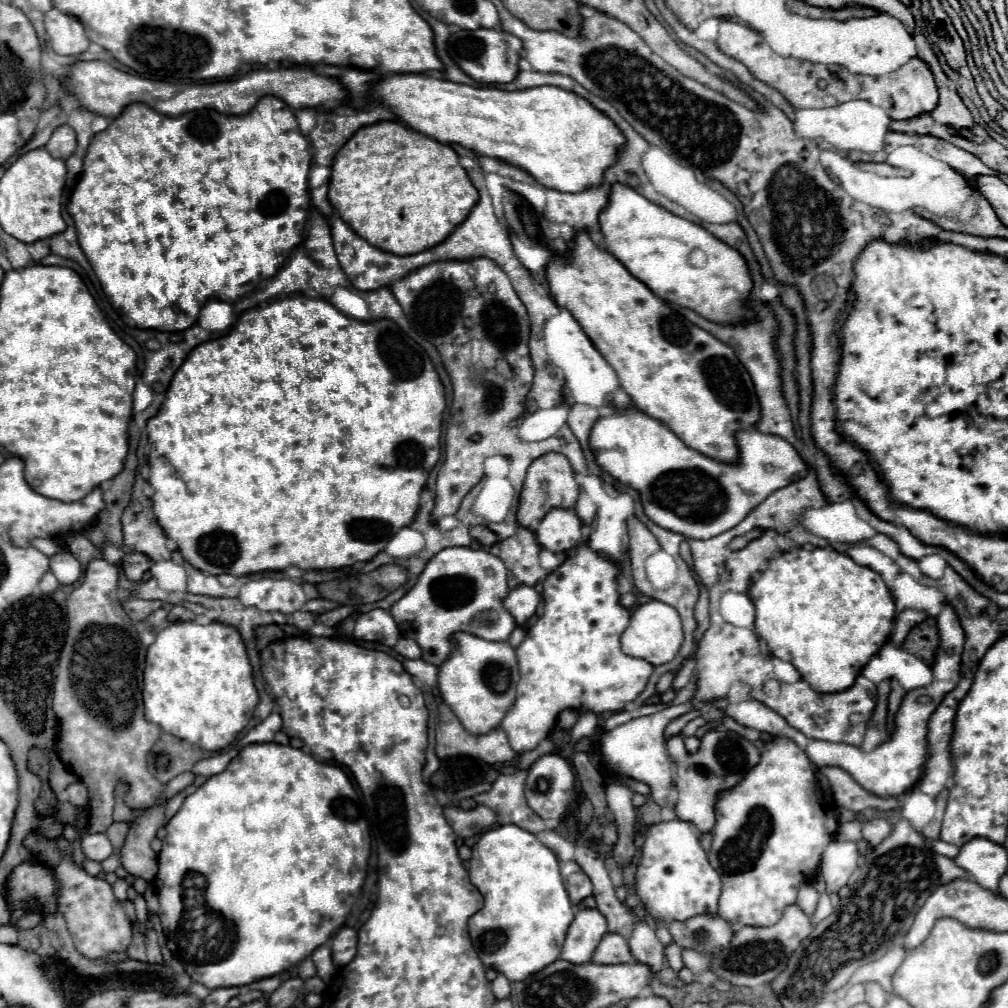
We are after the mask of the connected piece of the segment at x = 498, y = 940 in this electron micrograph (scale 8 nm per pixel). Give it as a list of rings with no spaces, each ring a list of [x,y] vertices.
[[[514,824],[494,826],[474,844],[468,872],[470,882],[484,896],[484,906],[480,910],[482,916],[472,916],[468,920],[470,938],[484,968],[494,968],[510,982],[520,982],[558,960],[566,930],[574,918],[574,910],[560,878],[558,860],[550,848],[546,848],[532,832],[526,832]]]

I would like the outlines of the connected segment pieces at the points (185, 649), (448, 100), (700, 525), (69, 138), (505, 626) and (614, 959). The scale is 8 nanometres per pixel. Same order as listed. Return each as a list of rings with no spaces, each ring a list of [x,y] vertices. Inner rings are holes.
[[[180,620],[160,630],[156,634],[156,640],[148,648],[142,698],[146,708],[146,720],[158,724],[164,732],[194,746],[200,746],[208,752],[218,752],[230,746],[236,736],[246,728],[258,704],[258,692],[252,680],[252,666],[248,662],[246,648],[238,630],[218,622],[202,626],[196,622]]]
[[[394,74],[384,76],[376,84],[372,84],[372,90],[382,100],[382,104],[412,130],[422,132],[442,144],[460,144],[480,156],[488,156],[504,164],[522,168],[538,184],[558,192],[584,192],[584,188],[598,188],[604,182],[604,172],[618,160],[618,152],[626,144],[626,136],[608,114],[592,106],[586,98],[558,86],[508,92],[492,86],[474,88],[434,76]]]
[[[614,410],[594,424],[590,446],[610,476],[640,490],[644,512],[652,522],[686,538],[708,540],[734,528],[774,490],[808,474],[800,454],[784,438],[758,430],[740,430],[736,438],[740,462],[724,464],[688,448],[662,422],[640,410]]]
[[[70,126],[56,128],[54,134],[52,134],[52,138],[50,138],[50,142],[46,144],[46,150],[52,156],[56,156],[56,158],[66,160],[76,150],[76,132]]]
[[[446,548],[438,552],[430,562],[426,564],[424,572],[420,574],[416,586],[390,608],[390,614],[394,616],[396,624],[402,628],[402,634],[414,638],[422,648],[422,658],[430,664],[440,666],[444,662],[444,656],[448,656],[448,636],[452,632],[468,632],[474,636],[480,636],[484,640],[508,640],[512,630],[516,628],[516,622],[512,620],[510,612],[502,606],[504,596],[508,594],[508,582],[506,582],[506,566],[504,562],[490,554],[488,550],[474,550],[474,548]]]
[[[608,932],[602,942],[598,944],[592,962],[596,964],[622,964],[622,962],[632,962],[632,952],[624,936]]]

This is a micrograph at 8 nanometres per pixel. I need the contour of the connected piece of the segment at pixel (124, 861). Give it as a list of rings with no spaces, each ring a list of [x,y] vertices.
[[[154,806],[144,810],[134,820],[120,850],[120,864],[132,876],[140,876],[146,882],[152,882],[158,872],[158,858],[150,842],[162,824],[164,824],[164,806]]]

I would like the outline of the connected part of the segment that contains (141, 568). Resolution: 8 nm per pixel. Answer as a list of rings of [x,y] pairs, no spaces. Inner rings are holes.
[[[132,550],[132,552],[128,552],[128,554],[122,558],[122,570],[124,570],[124,574],[126,574],[128,580],[140,582],[142,576],[150,570],[150,560],[148,560],[148,556],[144,556],[142,552]]]

